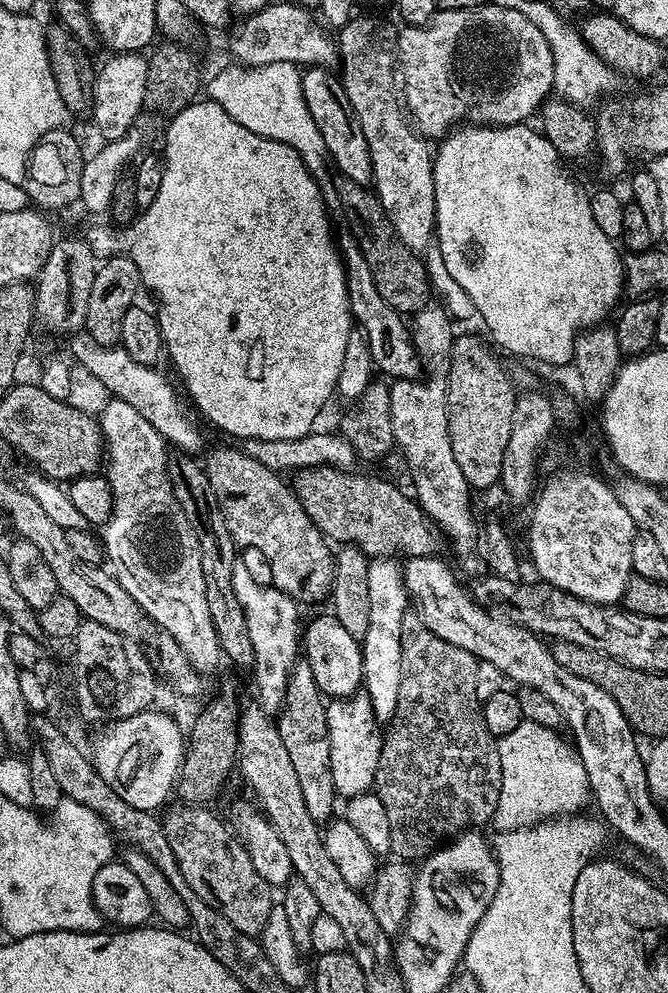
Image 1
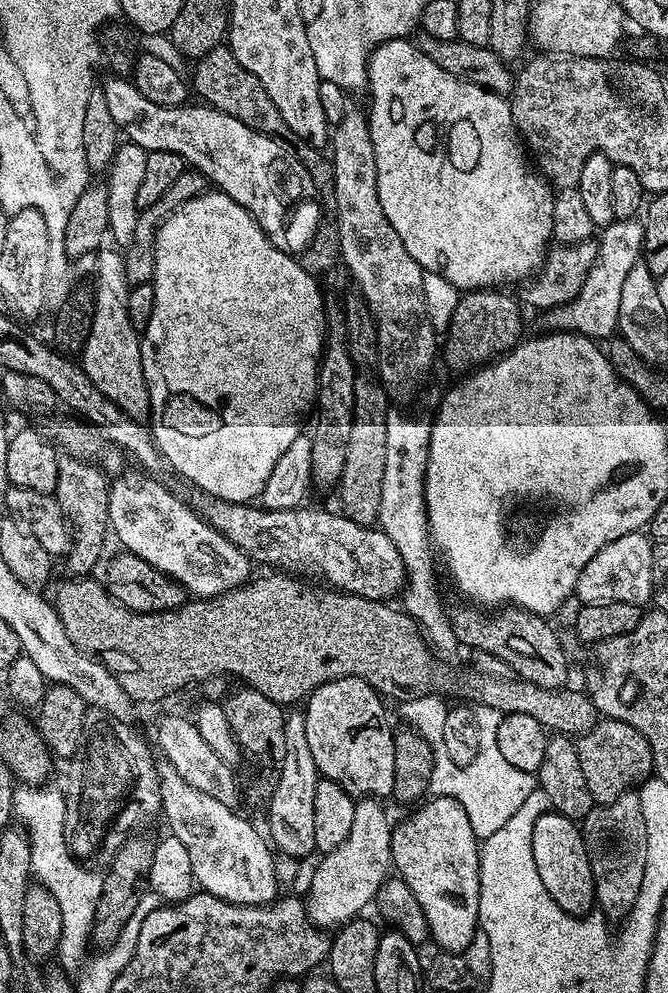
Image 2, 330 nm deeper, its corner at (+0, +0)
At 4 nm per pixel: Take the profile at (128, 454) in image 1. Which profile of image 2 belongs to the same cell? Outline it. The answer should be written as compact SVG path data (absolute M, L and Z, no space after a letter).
M116 250L104 251L97 251L94 256L96 284L92 301L92 325L90 338L82 353L82 367L90 382L94 382L94 386L98 386L98 390L102 390L110 402L117 404L131 420L144 422L149 419L152 400L148 397L148 383L142 370L141 337L130 322L130 285L124 273L124 257Z

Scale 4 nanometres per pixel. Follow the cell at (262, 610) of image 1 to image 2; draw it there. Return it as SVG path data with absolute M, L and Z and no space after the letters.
M121 471L111 481L108 490L108 523L111 535L116 536L119 547L125 552L132 552L142 558L159 572L165 572L171 580L177 580L183 586L185 593L196 598L220 596L230 592L241 585L249 583L253 575L253 565L248 555L238 546L234 546L218 530L214 530L204 520L200 519L179 495L174 496L167 492L165 485L141 471Z

